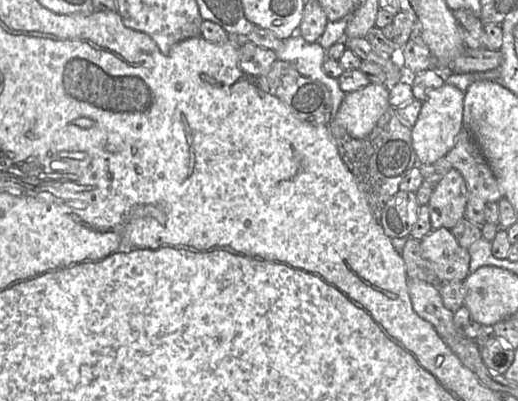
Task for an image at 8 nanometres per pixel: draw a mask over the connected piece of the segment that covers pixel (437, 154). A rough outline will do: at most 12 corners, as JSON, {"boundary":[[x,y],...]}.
{"boundary":[[444,83],[411,128],[418,164],[453,148],[465,91]]}

